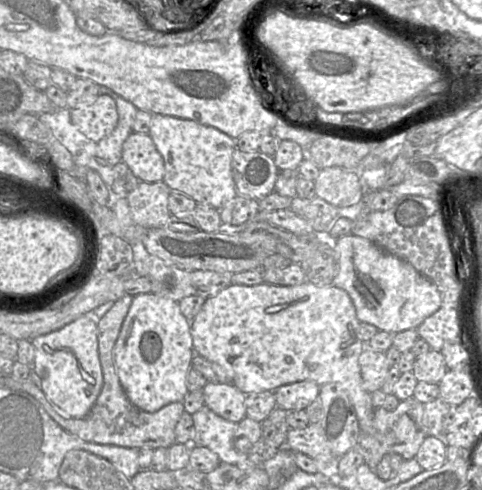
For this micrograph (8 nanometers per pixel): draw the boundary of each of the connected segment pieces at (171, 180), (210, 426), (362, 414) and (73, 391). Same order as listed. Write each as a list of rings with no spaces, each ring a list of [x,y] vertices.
[[[152,114],[148,135],[164,160],[164,177],[162,181],[171,191],[183,193],[195,200],[197,204],[209,205],[218,210],[237,195],[231,169],[235,139],[213,127],[193,120],[161,114]]]
[[[205,405],[192,414],[195,436],[192,445],[204,446],[216,453],[221,462],[236,465],[239,468],[251,467],[261,463],[252,463],[247,453],[236,450],[234,435],[237,424],[228,421]]]
[[[305,281],[303,284],[298,286],[279,286],[265,282],[254,286],[237,285],[231,283],[215,296],[205,299],[201,310],[190,321],[190,327],[194,353],[197,353],[211,362],[219,364],[226,371],[230,383],[236,386],[246,395],[266,390],[275,391],[282,385],[304,380],[314,381],[318,385],[327,383],[340,384],[348,394],[348,397],[355,408],[361,432],[372,432],[372,420],[374,417],[375,408],[372,405],[370,393],[368,393],[362,386],[362,378],[358,360],[360,354],[365,348],[366,343],[363,343],[358,338],[359,323],[360,321],[356,316],[354,304],[345,290],[334,285],[316,286]]]
[[[93,312],[92,315],[83,315],[76,320],[72,321],[71,323],[65,325],[64,327],[35,337],[31,340],[32,344],[35,348],[35,357],[32,363],[32,370],[37,374],[40,379],[40,389],[45,394],[45,397],[52,405],[54,410],[64,418],[83,418],[85,417],[91,410],[92,406],[94,405],[101,389],[103,386],[103,373],[102,368],[99,360],[99,353],[98,353],[98,329],[97,329],[97,319],[94,318]]]

